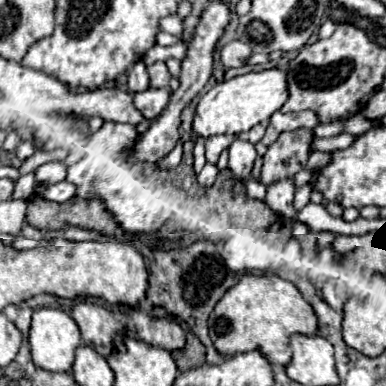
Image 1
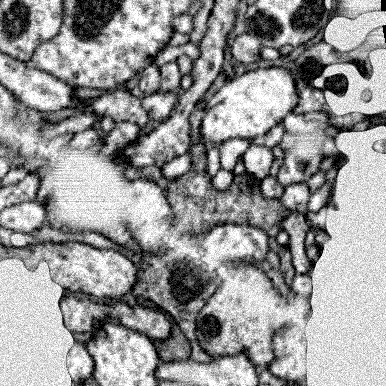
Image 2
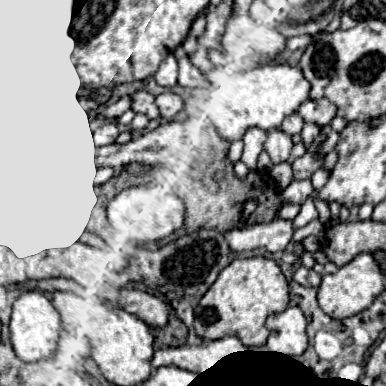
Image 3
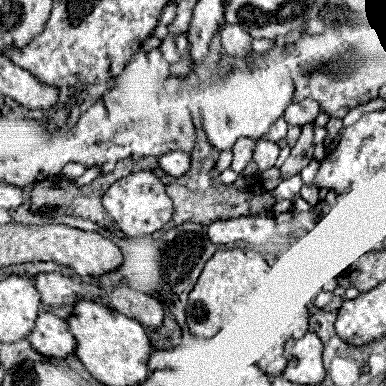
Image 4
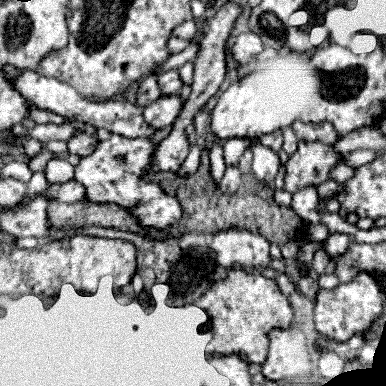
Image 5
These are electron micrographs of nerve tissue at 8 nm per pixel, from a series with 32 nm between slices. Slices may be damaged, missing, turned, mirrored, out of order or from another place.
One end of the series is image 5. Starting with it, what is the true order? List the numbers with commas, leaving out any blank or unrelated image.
5, 1, 2, 4, 3

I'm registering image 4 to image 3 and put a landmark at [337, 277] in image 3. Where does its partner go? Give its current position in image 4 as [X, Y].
[360, 303]

